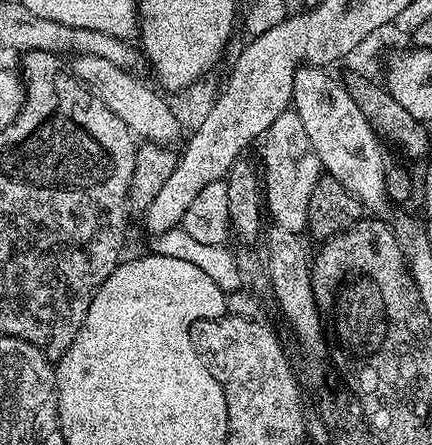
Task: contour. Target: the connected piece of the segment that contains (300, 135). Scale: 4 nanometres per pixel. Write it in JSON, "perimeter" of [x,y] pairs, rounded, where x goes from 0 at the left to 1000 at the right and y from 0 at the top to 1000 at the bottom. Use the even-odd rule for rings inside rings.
{"perimeter":[[[681,247],[644,256],[644,265],[634,265],[634,283],[611,294],[609,324],[606,447],[618,483],[630,483],[627,501],[637,510],[676,512],[685,524],[701,524],[713,510],[718,436],[727,436],[727,418],[741,404],[745,380],[736,346],[727,346],[727,328],[718,328],[708,283],[699,283],[699,265],[690,265]]]}

